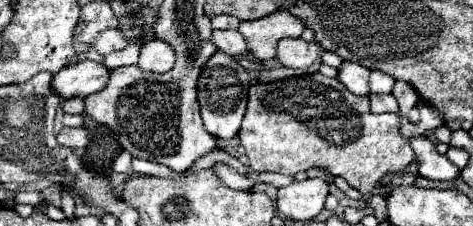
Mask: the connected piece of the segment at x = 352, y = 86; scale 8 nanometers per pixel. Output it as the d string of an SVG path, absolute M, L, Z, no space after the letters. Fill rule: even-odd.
M343 61L337 79L353 93L353 95L369 95L369 69L355 65L353 61Z

